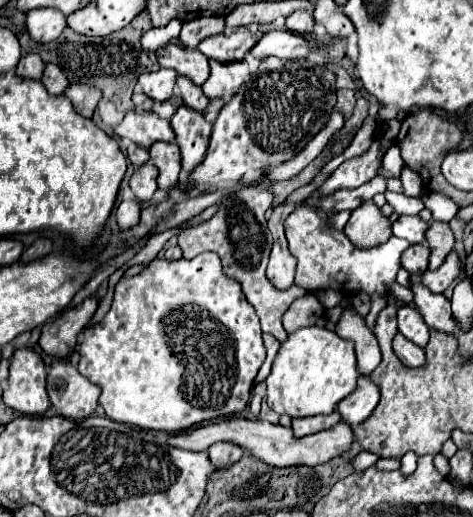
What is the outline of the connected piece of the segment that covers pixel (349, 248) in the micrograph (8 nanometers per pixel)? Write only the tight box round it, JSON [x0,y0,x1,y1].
[284,205,410,295]

